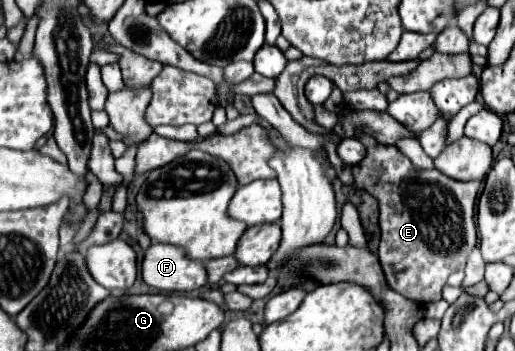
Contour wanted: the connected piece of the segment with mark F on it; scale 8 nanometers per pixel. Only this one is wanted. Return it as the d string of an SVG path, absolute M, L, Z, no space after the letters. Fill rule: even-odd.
M152 243L144 255L142 279L164 293L190 293L208 285L208 271L204 263L188 259L186 249Z

